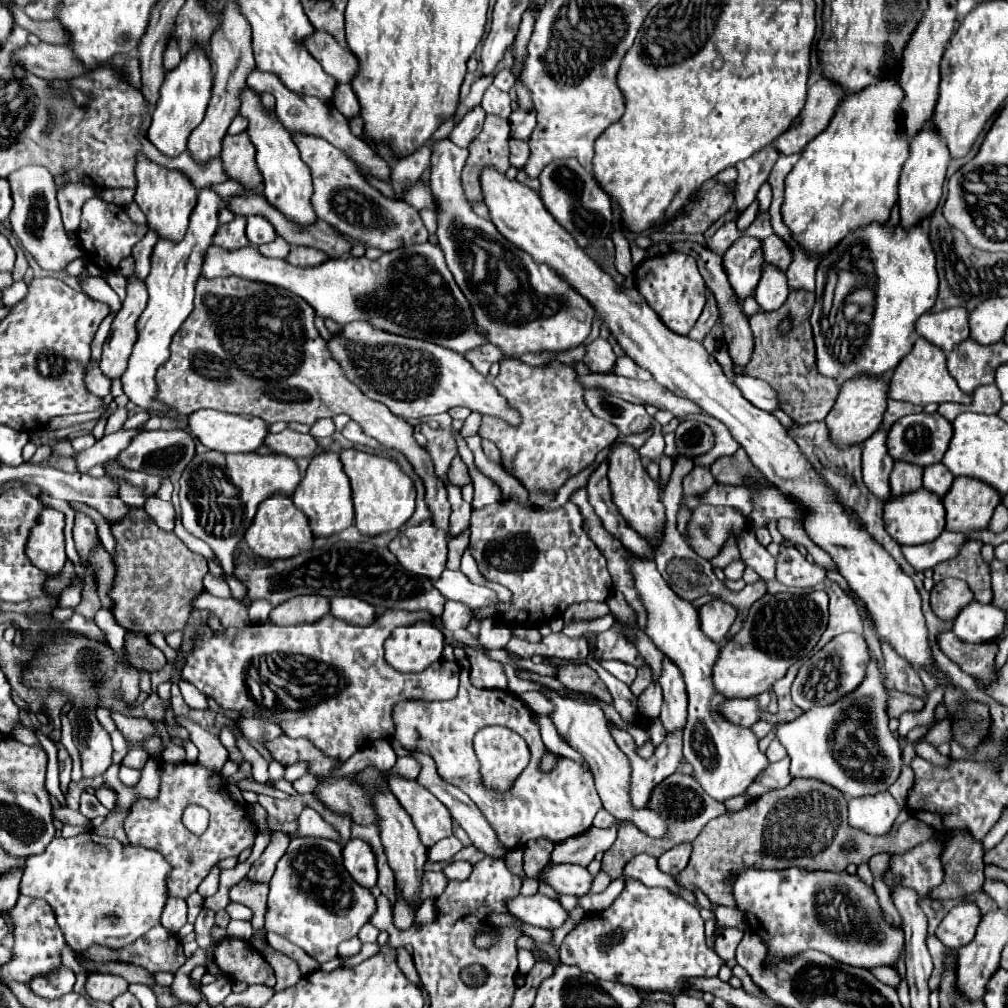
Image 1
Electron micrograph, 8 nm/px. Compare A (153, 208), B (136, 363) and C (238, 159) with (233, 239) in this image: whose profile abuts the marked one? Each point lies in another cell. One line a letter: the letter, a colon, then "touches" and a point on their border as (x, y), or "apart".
A: apart
B: touches (214, 233)
C: apart

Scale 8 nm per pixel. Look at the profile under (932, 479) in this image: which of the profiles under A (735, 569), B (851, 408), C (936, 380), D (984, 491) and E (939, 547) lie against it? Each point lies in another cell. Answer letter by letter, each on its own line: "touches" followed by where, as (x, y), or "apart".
A: apart
B: apart
C: apart
D: touches (949, 488)
E: apart

